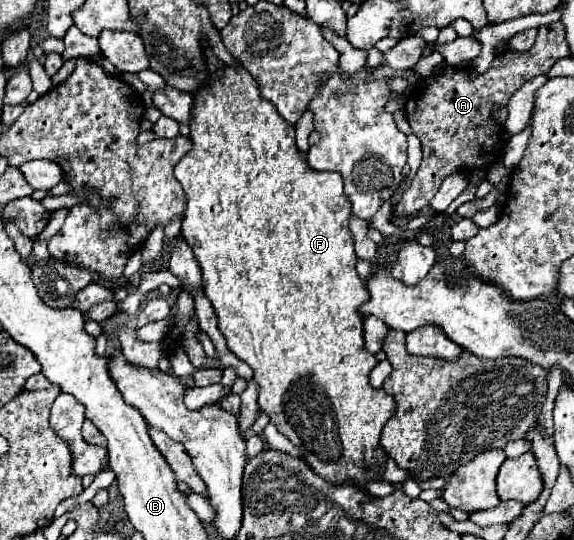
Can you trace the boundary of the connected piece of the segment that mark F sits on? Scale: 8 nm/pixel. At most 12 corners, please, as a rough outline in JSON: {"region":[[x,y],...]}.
{"region":[[214,59],[182,237],[258,405],[366,491],[352,217],[246,69]]}

